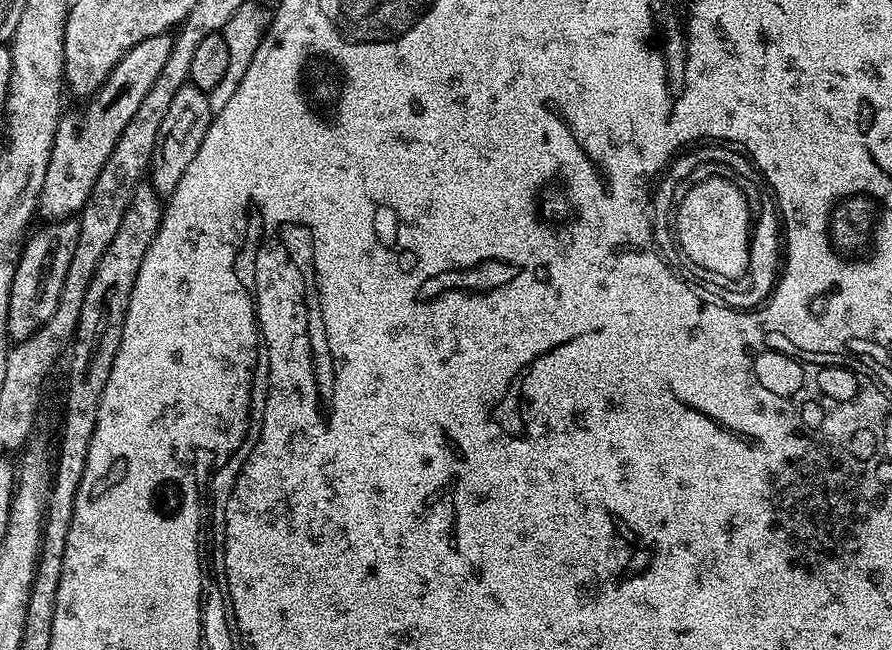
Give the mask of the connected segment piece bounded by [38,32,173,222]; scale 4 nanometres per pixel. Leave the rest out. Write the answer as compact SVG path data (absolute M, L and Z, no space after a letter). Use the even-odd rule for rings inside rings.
M163 32L154 38L146 38L146 42L138 42L138 46L134 46L134 50L130 50L118 66L114 66L106 82L85 103L88 105L77 124L74 117L61 115L60 125L54 134L54 146L50 150L50 166L46 166L46 182L42 182L40 195L38 212L41 217L45 216L45 221L67 220L86 206L94 190L94 182L98 182L98 174L102 174L102 166L106 166L118 138L122 138L122 130L126 130L142 98L146 98L162 66L166 66L172 41L173 37Z

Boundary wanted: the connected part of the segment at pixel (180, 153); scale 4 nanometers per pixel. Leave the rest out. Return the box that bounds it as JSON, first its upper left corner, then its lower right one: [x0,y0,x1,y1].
[150,82,213,198]

